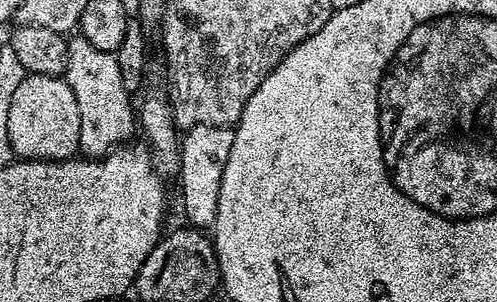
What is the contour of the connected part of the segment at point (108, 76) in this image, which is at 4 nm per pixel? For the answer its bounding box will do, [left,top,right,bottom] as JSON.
[63,35,139,158]

